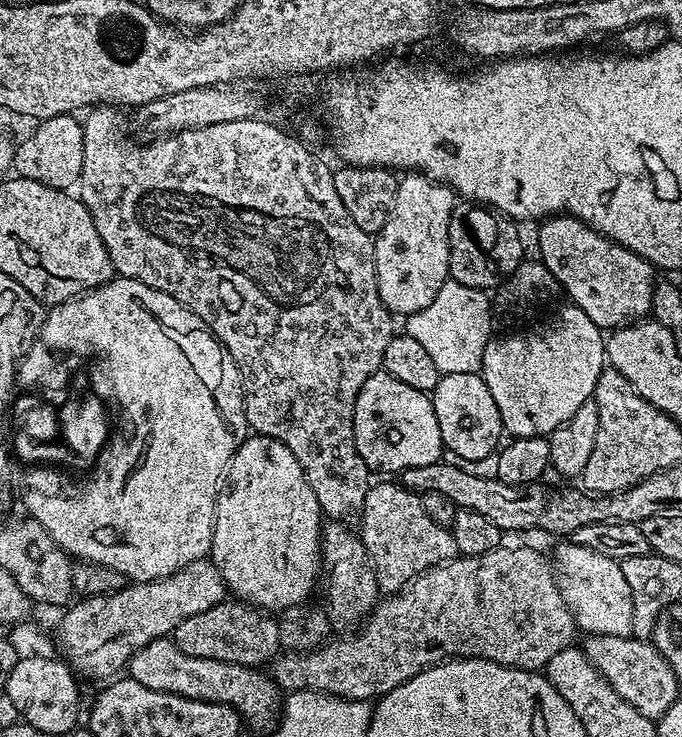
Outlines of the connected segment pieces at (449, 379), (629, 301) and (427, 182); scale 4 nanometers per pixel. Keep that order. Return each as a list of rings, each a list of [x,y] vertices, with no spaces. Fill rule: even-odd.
[[[480,372],[441,375],[438,386],[430,394],[430,400],[440,440],[448,452],[477,460],[493,455],[501,447],[500,436],[504,432],[504,424],[500,420],[498,406],[494,406],[494,394],[490,394]]]
[[[550,216],[539,228],[536,244],[540,247],[540,263],[554,274],[563,295],[568,295],[572,299],[569,301],[582,310],[590,322],[597,324],[601,330],[615,330],[645,319],[651,313],[652,295],[658,283],[651,262],[618,246],[613,240],[607,240],[577,216]]]
[[[408,174],[396,185],[394,206],[386,226],[375,237],[378,294],[388,311],[407,318],[434,302],[438,290],[450,279],[448,227],[452,209],[458,203],[455,192],[446,184],[423,174]]]

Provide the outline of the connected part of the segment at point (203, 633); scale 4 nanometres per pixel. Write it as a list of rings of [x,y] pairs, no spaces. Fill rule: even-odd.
[[[232,598],[225,599],[218,606],[210,606],[210,610],[202,610],[202,614],[186,618],[172,632],[170,638],[178,646],[178,650],[182,650],[182,654],[214,658],[218,662],[241,664],[247,668],[256,668],[264,666],[260,664],[267,665],[275,661],[281,651],[277,617]]]

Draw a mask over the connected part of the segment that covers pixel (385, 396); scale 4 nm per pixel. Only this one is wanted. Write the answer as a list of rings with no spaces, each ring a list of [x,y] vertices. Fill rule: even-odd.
[[[386,371],[370,374],[358,390],[354,406],[354,442],[356,452],[362,454],[366,466],[373,473],[399,474],[414,466],[430,466],[434,456],[428,453],[428,440],[420,436],[420,400],[422,394],[406,388],[398,378]]]

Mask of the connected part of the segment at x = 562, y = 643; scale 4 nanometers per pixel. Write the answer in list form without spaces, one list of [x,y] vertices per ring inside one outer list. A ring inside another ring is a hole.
[[[501,546],[490,550],[490,554],[478,554],[477,556],[457,555],[455,560],[441,563],[435,568],[429,568],[427,572],[421,572],[412,583],[401,588],[395,594],[388,594],[377,603],[376,608],[367,621],[360,625],[355,632],[345,635],[343,638],[332,638],[313,650],[313,652],[301,652],[299,654],[284,654],[271,665],[270,676],[281,689],[288,692],[324,692],[328,696],[340,696],[343,700],[375,701],[385,696],[390,690],[402,686],[410,678],[414,678],[422,670],[432,668],[436,664],[443,664],[450,660],[489,660],[495,664],[501,664],[507,668],[523,668],[525,670],[547,669],[550,658],[558,654],[558,650],[566,650],[573,647],[572,640],[578,636],[576,619],[572,616],[568,604],[564,601],[564,595],[560,593],[560,586],[556,582],[554,564],[548,560],[536,548],[507,548]]]

